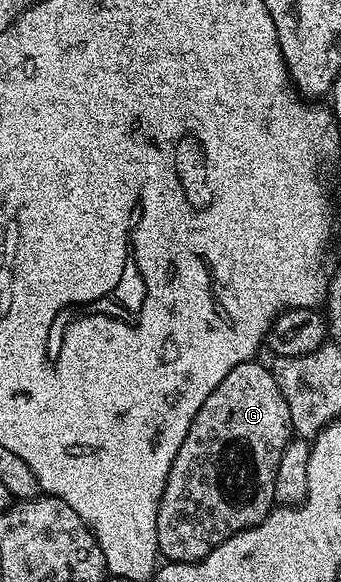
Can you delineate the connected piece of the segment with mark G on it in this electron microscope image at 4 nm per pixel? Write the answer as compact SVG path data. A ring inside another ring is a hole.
M258 362L236 365L236 369L232 369L232 373L228 373L212 393L208 393L208 401L200 405L200 413L196 413L192 429L188 429L188 437L184 437L180 453L176 453L176 461L172 461L156 517L158 550L163 560L199 563L208 557L213 547L228 541L228 537L260 525L275 506L276 469L284 449L290 444L292 428L288 401L284 401L280 385L276 385L273 370Z

